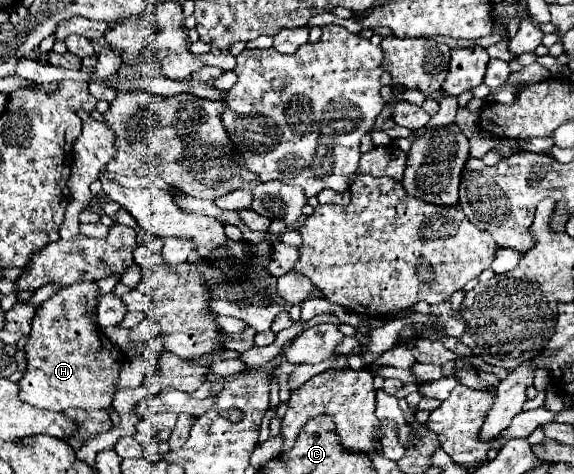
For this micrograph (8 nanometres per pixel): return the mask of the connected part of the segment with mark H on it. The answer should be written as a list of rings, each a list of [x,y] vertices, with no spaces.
[[[77,282],[73,286],[61,288],[49,300],[41,304],[37,316],[31,322],[29,342],[25,344],[27,354],[27,370],[19,384],[19,398],[31,406],[65,412],[67,408],[81,408],[81,410],[107,410],[113,404],[117,392],[119,372],[125,364],[125,354],[119,346],[115,346],[97,324],[97,304],[99,304],[99,286],[97,282]]]

